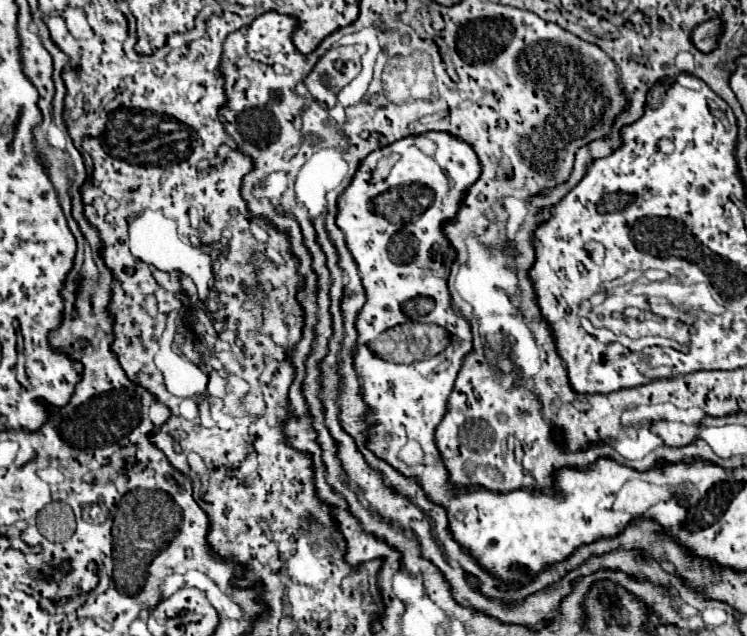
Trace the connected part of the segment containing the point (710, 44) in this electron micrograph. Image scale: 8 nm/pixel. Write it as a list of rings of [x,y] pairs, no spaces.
[[[706,21],[704,25],[698,25],[692,33],[692,41],[694,45],[708,53],[708,49],[714,49],[716,47],[716,33],[720,33],[720,21]]]

